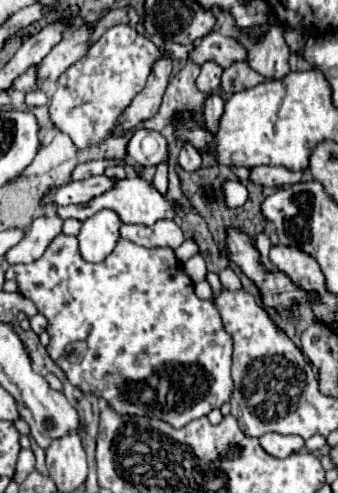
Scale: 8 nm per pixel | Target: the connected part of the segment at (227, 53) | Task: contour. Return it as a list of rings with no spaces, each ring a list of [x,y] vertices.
[[[210,32],[208,36],[204,36],[198,42],[198,46],[190,52],[190,56],[196,64],[216,62],[222,68],[228,68],[234,62],[246,62],[248,60],[246,48],[238,40],[226,38],[220,32]]]

